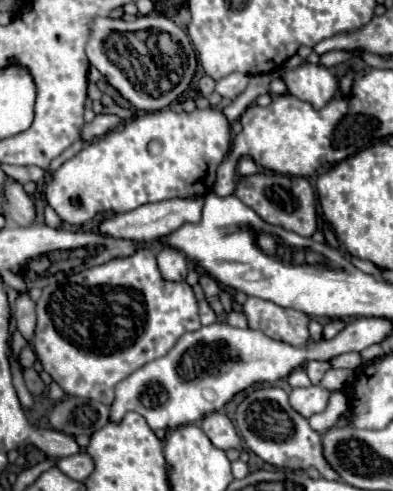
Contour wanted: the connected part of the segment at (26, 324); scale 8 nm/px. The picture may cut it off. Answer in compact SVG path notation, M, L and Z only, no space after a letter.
M20 293L16 303L14 303L14 317L16 317L16 327L22 333L22 337L30 343L34 339L34 329L36 329L36 313L34 313L34 303L28 297L28 293Z

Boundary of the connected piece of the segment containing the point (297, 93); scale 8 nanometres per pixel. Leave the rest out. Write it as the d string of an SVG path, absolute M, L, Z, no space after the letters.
M302 63L296 69L282 67L280 77L294 97L312 103L316 109L326 105L338 91L338 81L330 69L314 63Z

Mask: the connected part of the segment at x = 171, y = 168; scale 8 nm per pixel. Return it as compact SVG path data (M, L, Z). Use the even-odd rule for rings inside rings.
M206 107L206 109L194 109L192 113L176 113L172 109L160 109L160 111L152 111L152 113L140 113L140 115L134 115L132 119L128 119L122 127L116 127L114 131L106 133L104 137L100 139L94 139L90 145L86 145L76 157L72 157L70 161L66 161L58 171L54 171L50 183L46 185L46 201L54 207L54 211L58 213L58 217L68 223L68 225L84 225L88 223L90 219L94 219L98 213L128 213L132 209L138 209L146 203L158 203L158 201L166 201L166 199L190 199L190 197L202 197L206 193L212 191L214 187L214 181L216 181L216 169L220 167L220 163L226 159L226 155L230 153L230 121L226 119L226 115L222 113L222 109L212 109L212 107ZM150 143L156 143L156 151L150 149Z

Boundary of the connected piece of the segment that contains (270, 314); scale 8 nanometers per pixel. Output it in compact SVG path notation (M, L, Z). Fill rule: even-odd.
M248 297L242 305L242 313L248 319L248 327L270 335L272 339L290 343L290 345L306 345L308 343L308 323L310 317L296 309L284 309L276 303Z

